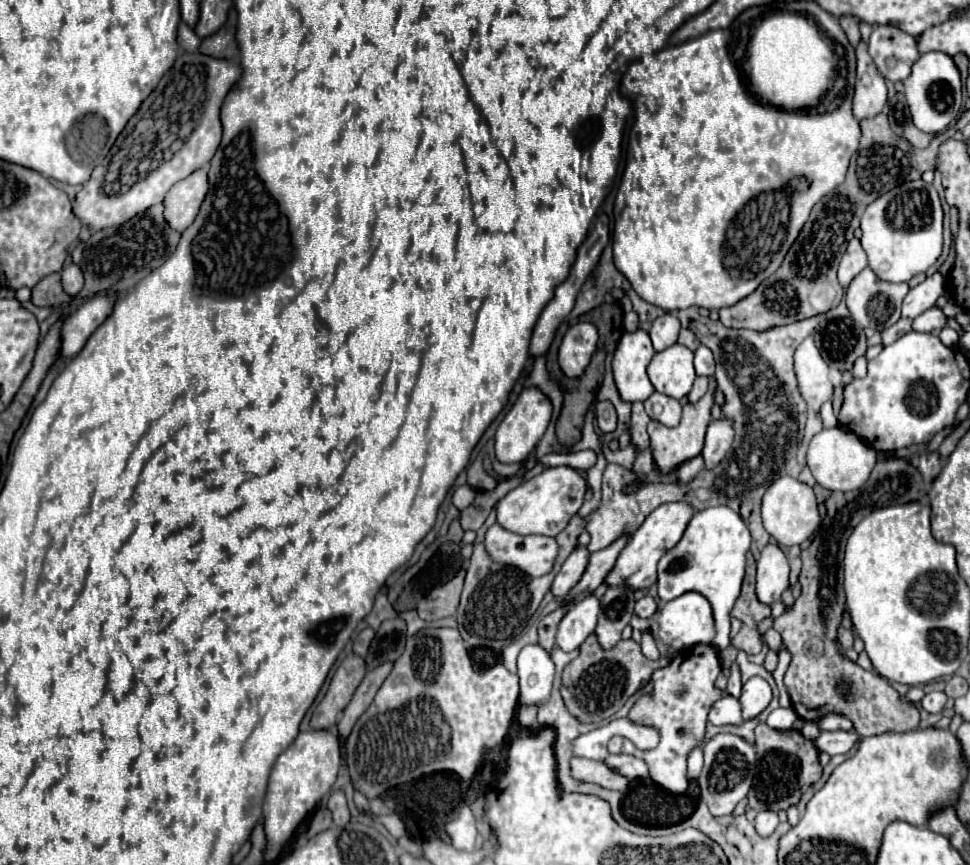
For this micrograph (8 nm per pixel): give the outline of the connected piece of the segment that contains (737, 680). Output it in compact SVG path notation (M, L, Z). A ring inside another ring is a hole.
M737 664L731 666L731 674L727 678L727 692L733 696L739 696L739 692L741 692L741 672L739 672Z

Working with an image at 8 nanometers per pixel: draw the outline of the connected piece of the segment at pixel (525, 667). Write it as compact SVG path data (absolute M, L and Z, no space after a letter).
M525 646L517 658L519 704L543 706L549 700L555 666L549 654L539 646Z

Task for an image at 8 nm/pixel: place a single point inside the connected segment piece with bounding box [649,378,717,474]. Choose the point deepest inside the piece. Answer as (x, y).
(670, 446)

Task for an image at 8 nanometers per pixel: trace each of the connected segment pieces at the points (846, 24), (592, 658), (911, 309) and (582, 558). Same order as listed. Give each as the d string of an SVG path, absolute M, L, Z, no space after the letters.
M841 16L841 26L843 26L843 30L847 32L847 38L849 38L849 42L853 44L853 46L857 46L859 44L859 20L857 18L853 18L853 16Z
M591 634L581 644L579 656L563 670L561 696L569 712L581 722L603 722L611 718L637 690L641 690L657 668L661 668L661 664L645 658L641 646L635 640L621 640L615 648L603 650L595 634Z
M935 272L933 276L929 276L925 282L921 282L919 286L911 288L909 294L903 300L903 308L901 308L901 316L903 318L915 318L919 314L923 314L925 310L935 306L935 300L945 292L945 278Z
M575 548L575 550L571 552L571 556L565 560L565 564L561 566L557 578L553 580L551 594L553 594L555 598L569 594L569 590L579 582L581 574L585 572L587 562L589 562L589 552L587 552L587 548Z

